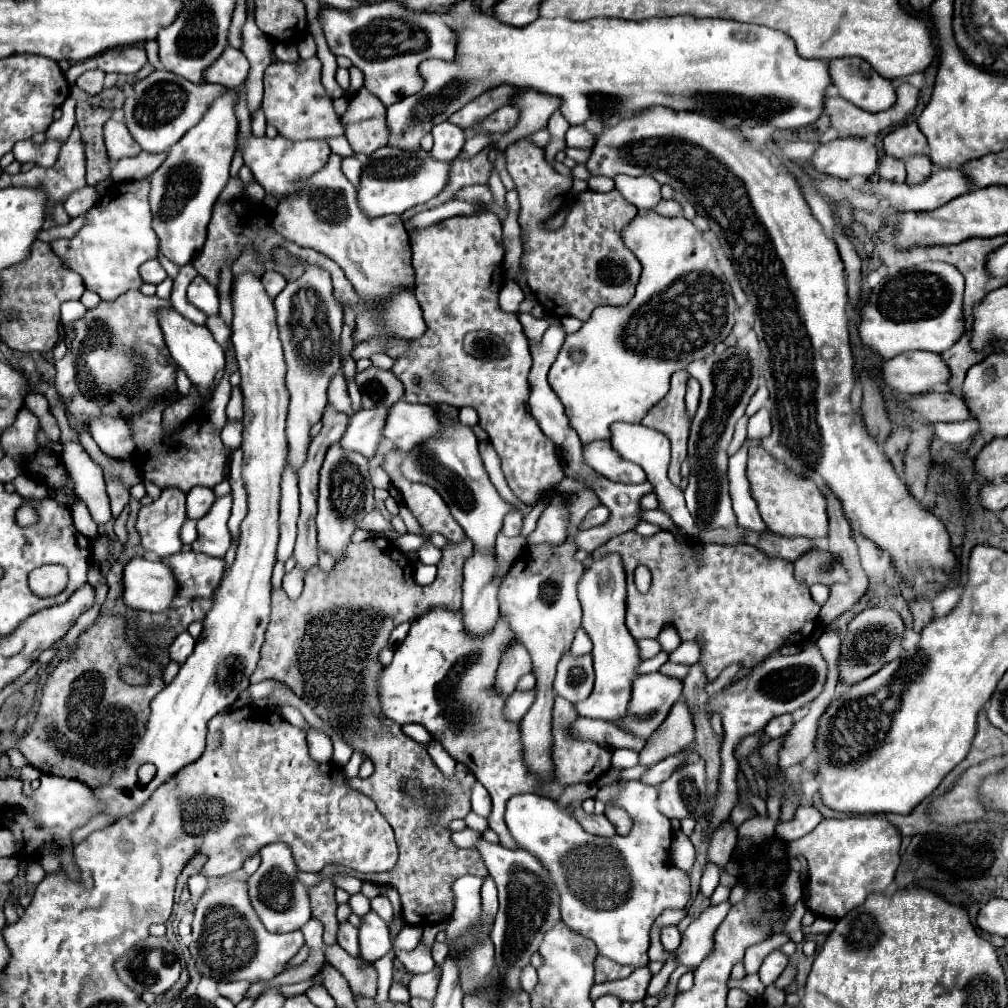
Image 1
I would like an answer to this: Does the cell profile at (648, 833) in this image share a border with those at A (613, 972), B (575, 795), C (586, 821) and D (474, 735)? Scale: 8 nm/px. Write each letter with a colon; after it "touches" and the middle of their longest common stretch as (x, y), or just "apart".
A: touches (616, 961)
B: touches (565, 805)
C: touches (585, 829)
D: touches (505, 811)

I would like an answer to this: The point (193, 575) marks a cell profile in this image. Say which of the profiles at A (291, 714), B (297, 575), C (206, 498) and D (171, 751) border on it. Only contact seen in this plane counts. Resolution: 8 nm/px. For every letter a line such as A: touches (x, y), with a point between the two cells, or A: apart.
A: apart
B: apart
C: apart
D: touches (217, 586)

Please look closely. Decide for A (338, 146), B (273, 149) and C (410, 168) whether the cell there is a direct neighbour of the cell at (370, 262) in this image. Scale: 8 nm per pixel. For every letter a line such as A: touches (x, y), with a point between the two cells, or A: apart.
A: touches (337, 153)
B: touches (307, 177)
C: touches (365, 214)

